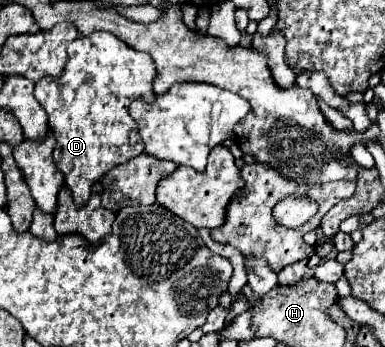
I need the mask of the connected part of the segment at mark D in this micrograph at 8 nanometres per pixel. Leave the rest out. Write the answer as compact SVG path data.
M96 31L90 37L78 37L68 45L68 63L62 77L42 77L34 87L34 97L48 113L48 127L56 137L54 159L58 169L64 173L64 181L72 191L72 197L78 205L84 205L90 197L90 187L112 167L140 155L144 145L130 143L130 131L136 129L134 119L128 115L128 105L132 99L142 99L152 103L152 79L156 75L152 57L142 51L134 51L124 41L114 37L108 31Z

